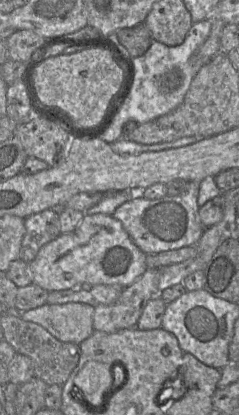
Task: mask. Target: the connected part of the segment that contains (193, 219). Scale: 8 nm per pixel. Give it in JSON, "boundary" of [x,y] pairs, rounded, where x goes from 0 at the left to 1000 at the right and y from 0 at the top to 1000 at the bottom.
{"boundary":[[[787,436],[782,458],[741,472],[686,472],[665,480],[611,480],[586,465],[510,489],[473,513],[552,581],[607,612],[816,593],[858,549],[828,520],[833,439]]]}

